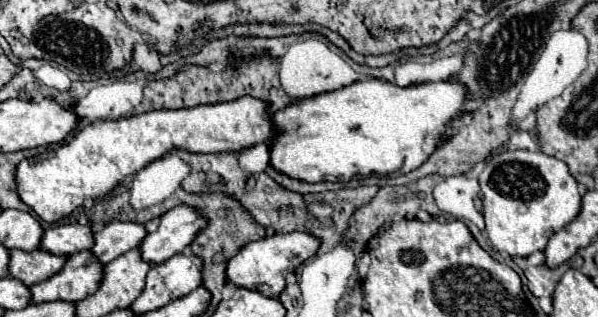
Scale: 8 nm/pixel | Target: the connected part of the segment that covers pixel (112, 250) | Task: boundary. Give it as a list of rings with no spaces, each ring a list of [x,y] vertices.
[[[111,221],[99,231],[95,231],[95,257],[107,265],[115,257],[135,249],[147,235],[147,229],[143,223],[133,221]]]

